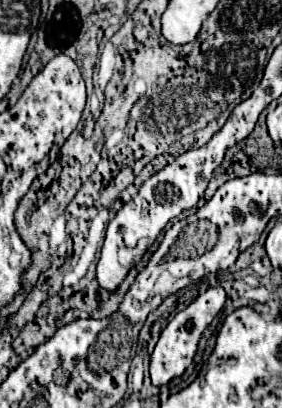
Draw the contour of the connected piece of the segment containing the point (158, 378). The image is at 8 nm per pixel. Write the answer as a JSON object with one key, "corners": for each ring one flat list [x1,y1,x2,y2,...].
{"corners":[[222,286,216,288,208,288,204,294,200,294,188,308,184,308,182,312,178,312,172,322,162,330,162,336,150,356,150,376,152,376,152,384,154,386,164,386,170,380,178,378,184,374,184,370,192,364,198,342,204,334,204,330,210,326,210,322,220,314,220,310,224,308,226,302,226,292]]}

